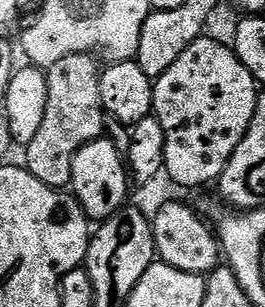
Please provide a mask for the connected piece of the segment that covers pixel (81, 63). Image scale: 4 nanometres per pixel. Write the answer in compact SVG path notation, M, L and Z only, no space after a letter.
M80 53L79 55L67 55L67 59L59 59L47 70L45 77L47 81L47 109L44 112L43 123L35 134L35 139L23 149L25 161L24 168L28 169L39 183L47 183L52 189L68 190L72 186L71 167L75 155L87 143L102 140L105 131L106 111L101 106L101 74L102 66L98 58L91 53Z

